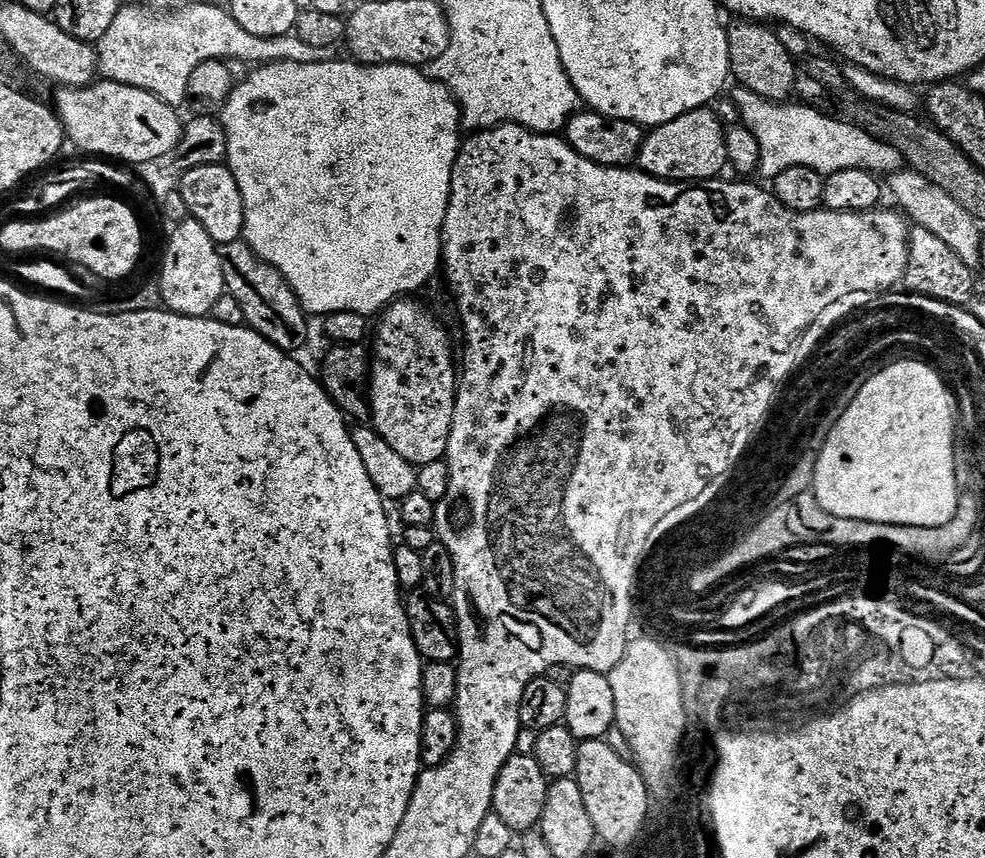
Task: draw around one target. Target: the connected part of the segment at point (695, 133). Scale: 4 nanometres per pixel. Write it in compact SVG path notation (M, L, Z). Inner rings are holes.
M705 106L682 114L665 124L657 124L644 137L644 145L640 148L638 168L641 172L647 172L649 176L657 176L660 180L673 182L699 182L701 180L715 180L721 175L723 168L729 167L726 154L726 124L712 113L711 107Z

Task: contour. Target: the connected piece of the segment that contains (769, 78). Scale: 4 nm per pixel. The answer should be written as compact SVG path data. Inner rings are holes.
M743 18L732 23L736 24L729 23L727 30L731 75L735 83L775 104L791 101L796 92L797 61L792 60L793 53L778 40L776 30L765 23Z

